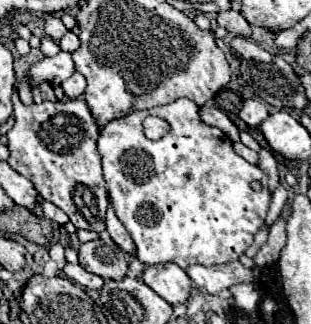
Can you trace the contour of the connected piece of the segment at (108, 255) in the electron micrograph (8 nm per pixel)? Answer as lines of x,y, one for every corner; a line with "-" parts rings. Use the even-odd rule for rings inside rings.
106,231
100,235
100,239
82,243
78,249
78,259
86,271
102,279
120,281
128,271
128,253
122,251

